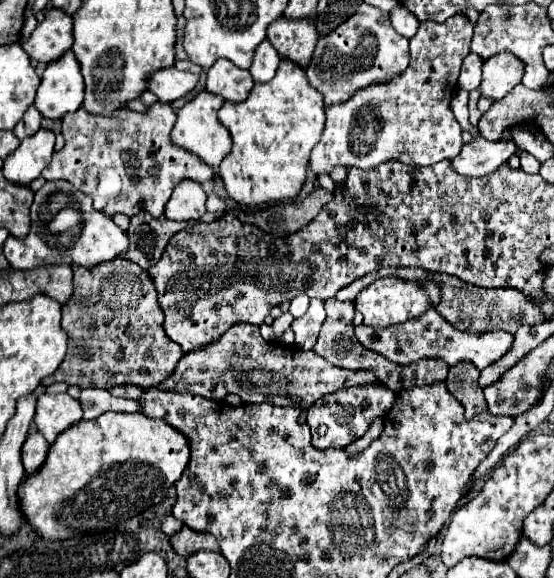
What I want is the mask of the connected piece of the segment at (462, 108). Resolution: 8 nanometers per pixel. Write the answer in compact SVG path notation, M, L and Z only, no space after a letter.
M457 90L455 92L455 96L453 96L453 100L451 100L451 110L453 110L453 114L455 114L455 118L457 118L457 122L461 124L461 128L463 130L469 131L472 136L479 136L480 132L478 127L472 126L469 122L469 112L467 112L467 92L463 92L463 90Z

